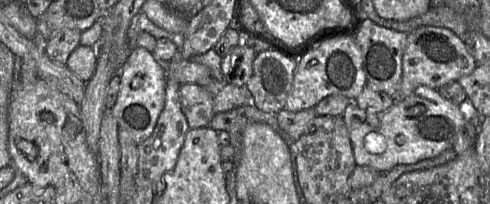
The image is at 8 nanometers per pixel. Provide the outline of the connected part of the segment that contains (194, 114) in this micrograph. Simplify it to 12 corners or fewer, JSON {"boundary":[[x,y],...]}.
{"boundary":[[185,83],[179,89],[181,109],[190,128],[209,125],[214,96]]}

